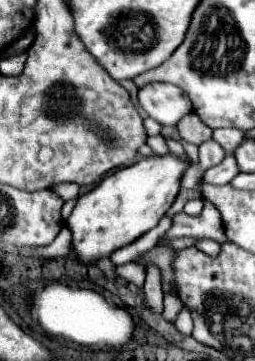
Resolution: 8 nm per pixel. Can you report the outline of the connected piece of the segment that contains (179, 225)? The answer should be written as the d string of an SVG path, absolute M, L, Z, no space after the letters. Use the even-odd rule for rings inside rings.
M204 201L204 209L198 217L178 213L172 221L174 221L174 225L168 231L168 237L212 239L220 245L228 243L228 239L224 235L224 229L222 229L222 221L218 217L218 209L214 209L214 205L208 205L208 201Z

